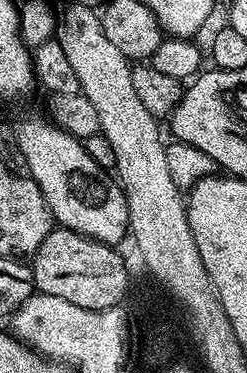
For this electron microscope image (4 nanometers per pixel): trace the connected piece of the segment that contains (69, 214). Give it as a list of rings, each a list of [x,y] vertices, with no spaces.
[[[30,117],[18,125],[18,149],[26,160],[25,172],[30,180],[35,181],[44,195],[44,199],[50,208],[50,215],[61,228],[70,229],[73,233],[79,233],[85,237],[91,237],[93,241],[102,241],[105,245],[117,246],[118,241],[127,240],[130,227],[130,212],[126,206],[126,197],[122,194],[122,186],[110,181],[107,174],[88,155],[85,144],[79,138],[70,133],[65,133],[60,126],[55,125],[49,119],[41,121],[38,117]]]

